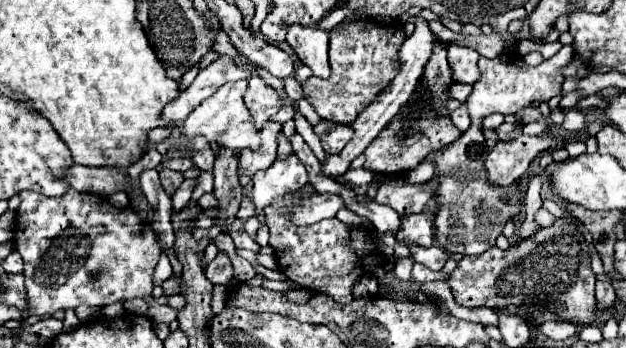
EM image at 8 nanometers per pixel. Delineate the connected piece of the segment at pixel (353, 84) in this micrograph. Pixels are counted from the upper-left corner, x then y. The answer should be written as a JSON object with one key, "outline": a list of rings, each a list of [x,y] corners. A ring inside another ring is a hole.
{"outline":[[[346,17],[330,31],[330,77],[310,77],[304,81],[304,97],[322,119],[352,123],[372,101],[372,97],[376,97],[376,93],[380,93],[380,89],[384,89],[384,85],[388,85],[388,81],[396,75],[396,69],[400,67],[398,49],[404,39],[402,21],[398,19],[392,25],[384,25],[372,17]],[[358,39],[362,39],[362,43]]]}

